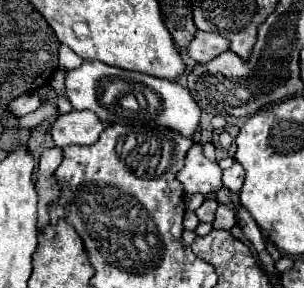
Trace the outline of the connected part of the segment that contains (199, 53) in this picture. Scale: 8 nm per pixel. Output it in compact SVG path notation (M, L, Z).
M197 32L195 38L191 40L191 44L187 46L187 54L195 60L195 62L209 62L215 56L223 54L229 50L229 44L223 36L213 34L213 32Z

